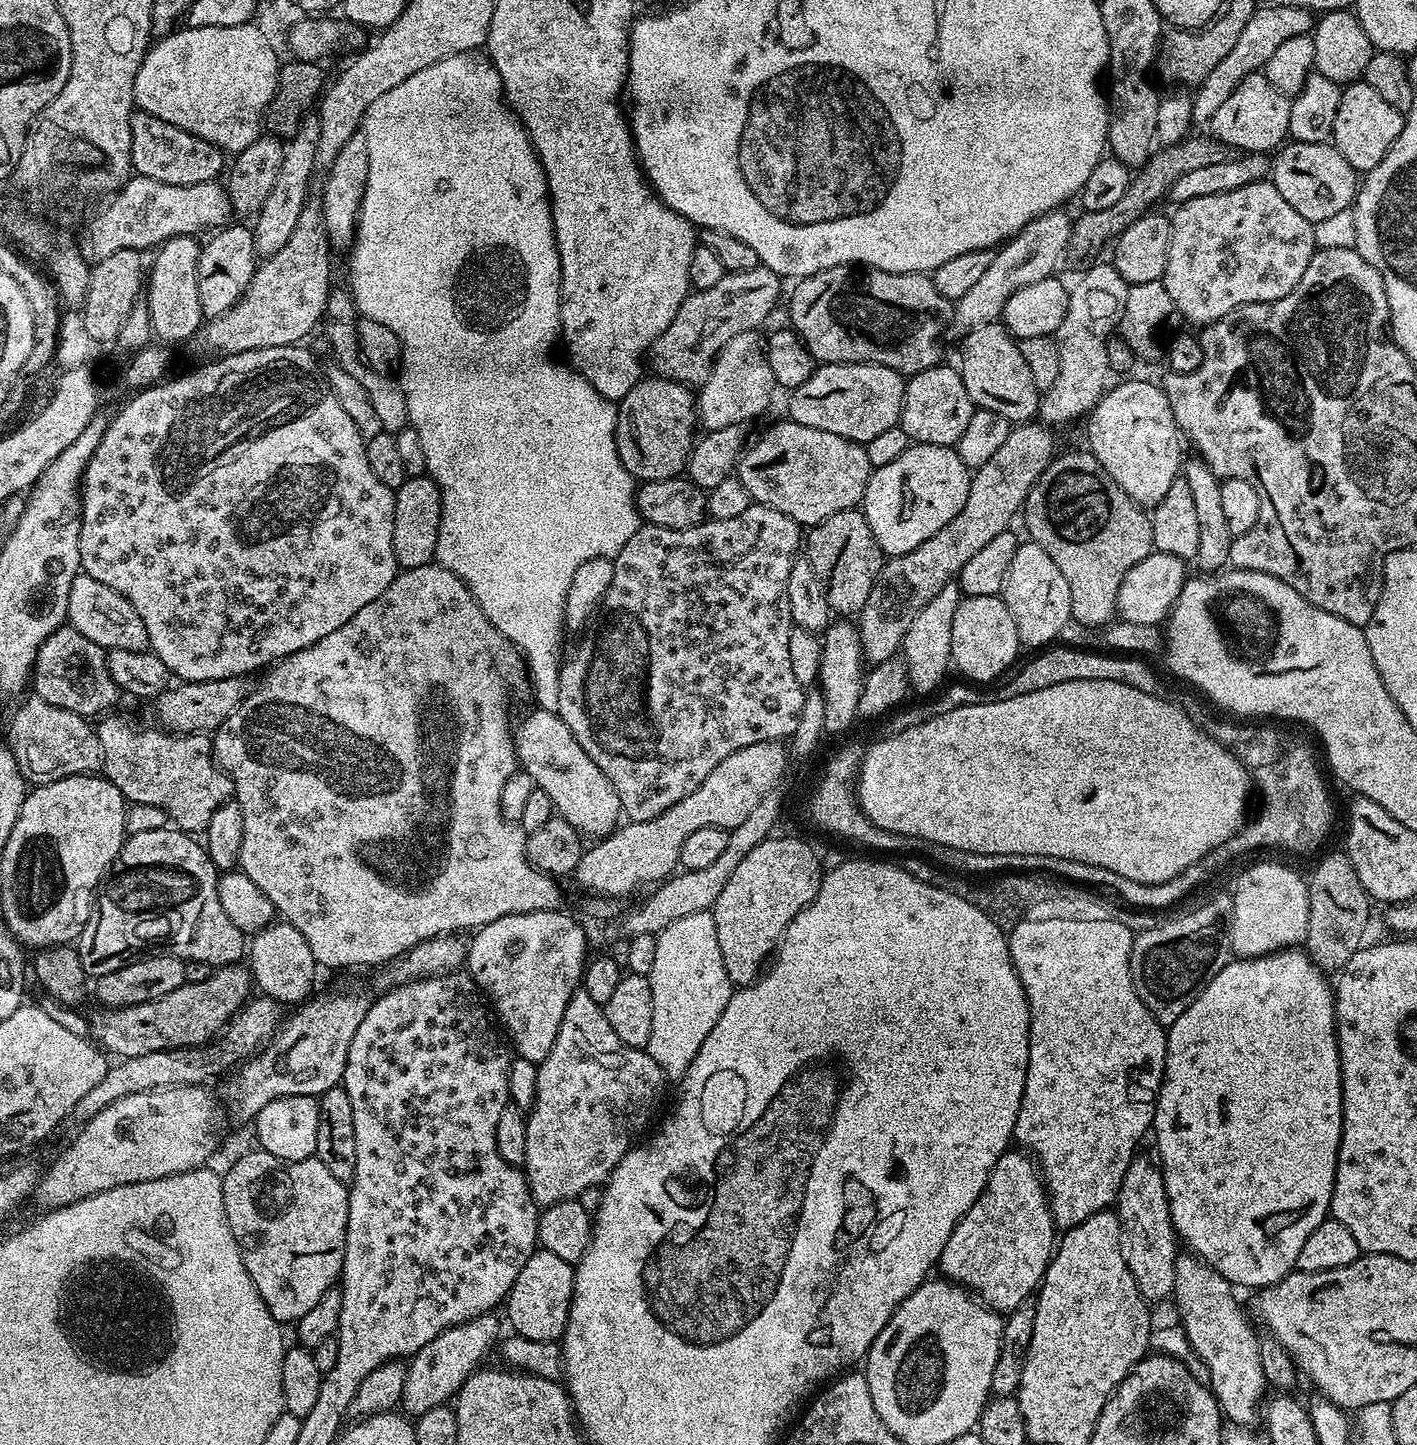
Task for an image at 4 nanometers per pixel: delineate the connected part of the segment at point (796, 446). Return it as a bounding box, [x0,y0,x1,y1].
[734,418,873,526]

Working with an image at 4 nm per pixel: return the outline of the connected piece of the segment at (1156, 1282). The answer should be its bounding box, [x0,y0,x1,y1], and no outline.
[1114,1154,1178,1302]

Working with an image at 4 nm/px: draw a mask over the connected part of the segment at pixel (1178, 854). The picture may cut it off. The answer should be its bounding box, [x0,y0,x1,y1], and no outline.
[854,680,1254,882]

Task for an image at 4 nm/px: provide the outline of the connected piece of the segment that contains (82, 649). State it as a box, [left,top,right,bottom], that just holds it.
[34,626,122,718]

